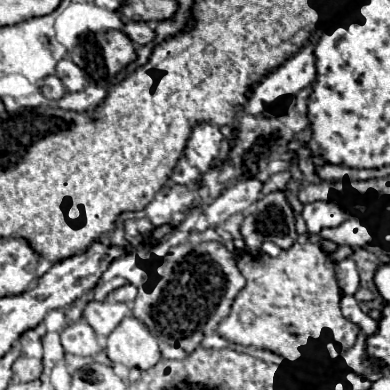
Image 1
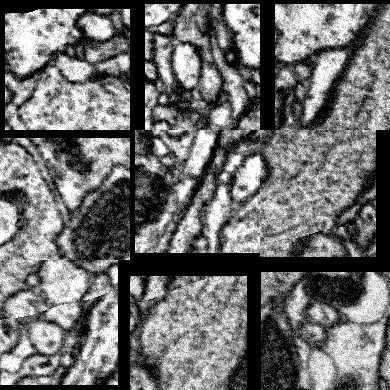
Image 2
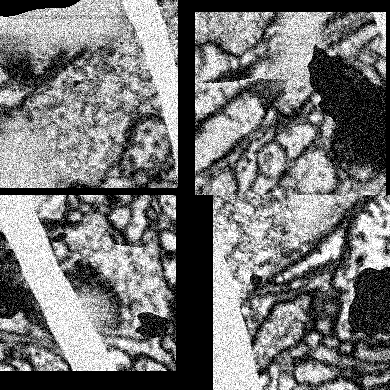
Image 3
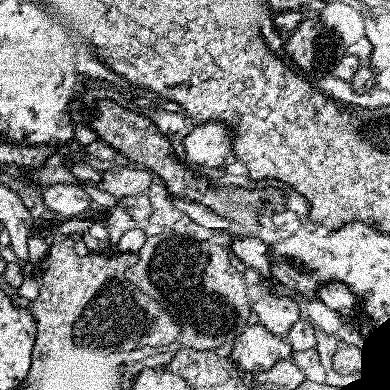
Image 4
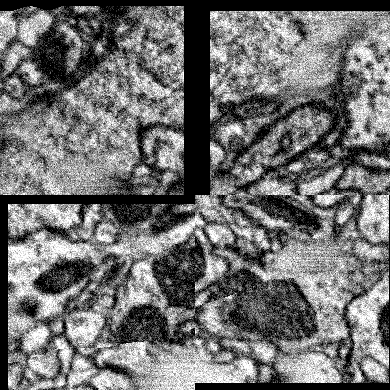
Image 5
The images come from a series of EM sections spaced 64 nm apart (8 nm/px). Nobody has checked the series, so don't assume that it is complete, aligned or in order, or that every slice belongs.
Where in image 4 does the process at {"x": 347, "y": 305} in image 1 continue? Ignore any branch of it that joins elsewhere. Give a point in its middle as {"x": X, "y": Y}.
{"x": 28, "y": 289}

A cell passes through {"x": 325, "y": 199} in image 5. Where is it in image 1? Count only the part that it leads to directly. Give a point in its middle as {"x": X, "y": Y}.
{"x": 320, "y": 214}

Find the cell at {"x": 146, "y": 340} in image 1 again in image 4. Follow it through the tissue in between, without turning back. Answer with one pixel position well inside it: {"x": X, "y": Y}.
{"x": 255, "y": 350}

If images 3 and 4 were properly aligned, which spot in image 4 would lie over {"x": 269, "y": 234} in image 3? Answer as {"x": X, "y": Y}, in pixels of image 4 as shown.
{"x": 158, "y": 52}

